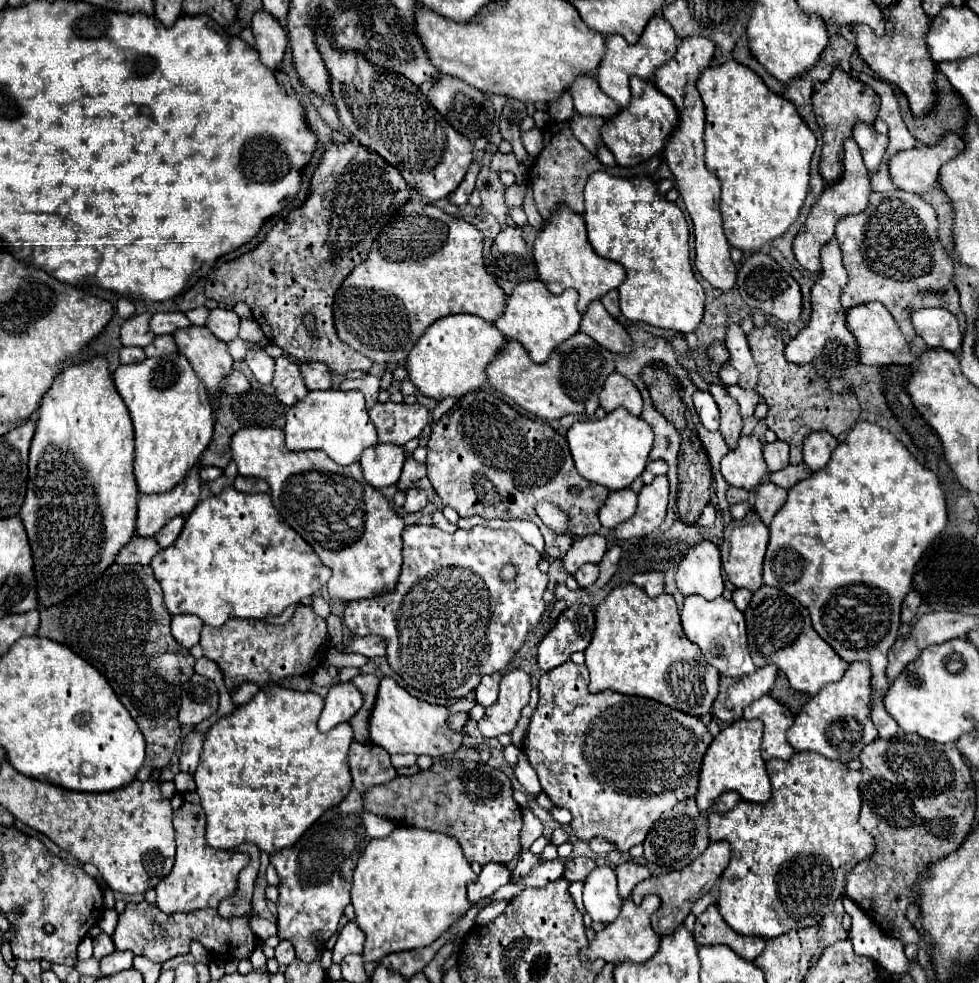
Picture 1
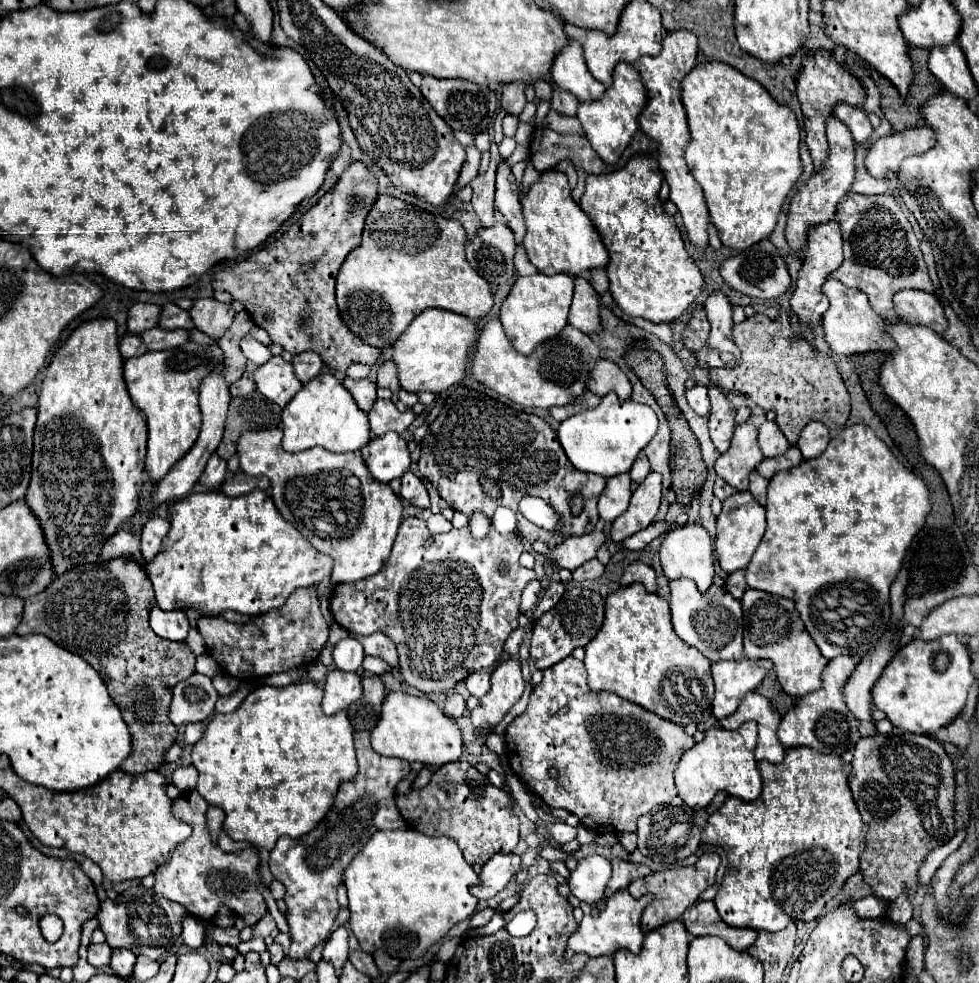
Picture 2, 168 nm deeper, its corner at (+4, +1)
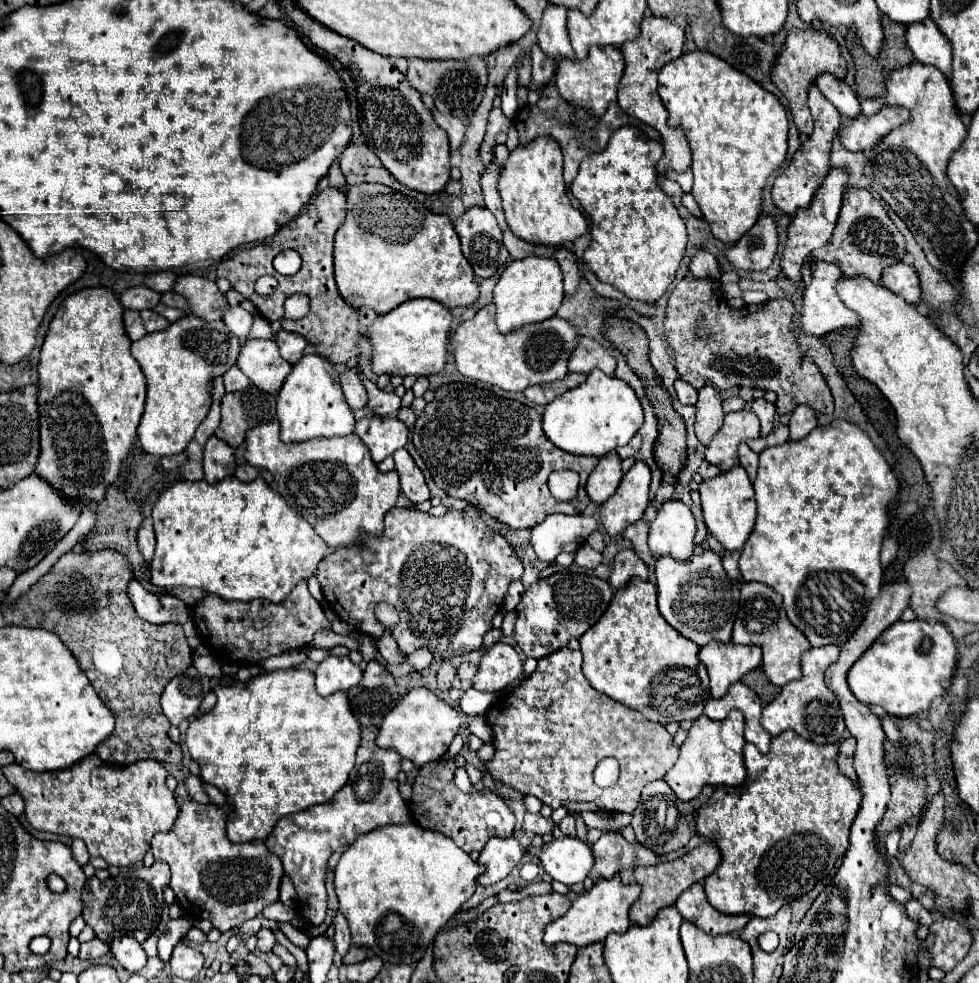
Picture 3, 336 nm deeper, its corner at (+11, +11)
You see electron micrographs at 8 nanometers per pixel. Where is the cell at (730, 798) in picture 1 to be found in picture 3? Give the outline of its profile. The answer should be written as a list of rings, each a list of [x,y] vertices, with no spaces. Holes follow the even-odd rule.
[[[657,779],[657,781],[651,781],[645,789],[643,789],[643,797],[637,805],[637,809],[633,811],[633,829],[635,829],[635,837],[641,845],[653,849],[655,853],[671,853],[671,851],[677,851],[677,849],[683,849],[689,839],[695,835],[695,815],[699,811],[699,807],[711,797],[713,793],[713,787],[705,787],[701,791],[701,797],[697,797],[695,801],[689,801],[689,803],[683,803],[683,801],[677,801],[677,797],[673,795],[671,787]]]

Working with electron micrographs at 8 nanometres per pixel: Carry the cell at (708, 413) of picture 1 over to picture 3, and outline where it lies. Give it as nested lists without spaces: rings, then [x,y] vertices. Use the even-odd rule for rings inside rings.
[[[681,379],[675,381],[675,391],[677,391],[677,399],[683,403],[683,405],[695,405],[697,403],[697,389]]]

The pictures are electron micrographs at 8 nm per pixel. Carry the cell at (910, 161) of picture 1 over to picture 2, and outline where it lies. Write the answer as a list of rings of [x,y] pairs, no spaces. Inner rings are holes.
[[[918,125],[902,133],[878,139],[866,153],[866,169],[876,179],[896,177],[900,163],[912,155],[924,155],[936,145],[936,133],[928,125]]]

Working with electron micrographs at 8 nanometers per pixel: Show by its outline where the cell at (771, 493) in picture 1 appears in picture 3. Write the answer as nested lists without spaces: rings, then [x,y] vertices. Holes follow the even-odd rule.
[[[741,443],[741,445],[739,445],[739,459],[741,459],[741,465],[745,467],[749,479],[753,481],[753,479],[755,479],[755,473],[757,473],[757,459],[759,459],[757,453],[753,453],[753,451],[747,447],[747,443]]]

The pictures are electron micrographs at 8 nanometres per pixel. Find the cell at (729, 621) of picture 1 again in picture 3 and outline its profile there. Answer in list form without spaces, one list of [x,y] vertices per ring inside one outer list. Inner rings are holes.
[[[703,549],[703,553],[693,553],[689,561],[659,557],[655,563],[655,575],[659,611],[675,631],[695,641],[699,647],[709,641],[731,641],[735,621],[733,601],[739,601],[739,585],[725,573],[721,557],[715,551]]]

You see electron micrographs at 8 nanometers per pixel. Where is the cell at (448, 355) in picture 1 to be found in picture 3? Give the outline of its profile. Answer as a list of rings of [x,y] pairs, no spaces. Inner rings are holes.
[[[411,299],[385,315],[379,315],[367,331],[373,347],[371,371],[375,375],[415,375],[427,377],[439,373],[447,359],[447,337],[451,329],[451,313],[445,305],[433,299]]]

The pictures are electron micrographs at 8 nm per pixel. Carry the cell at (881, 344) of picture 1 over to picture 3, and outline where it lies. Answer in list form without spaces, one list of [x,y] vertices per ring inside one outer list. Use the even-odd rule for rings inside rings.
[[[819,261],[819,263],[813,263],[811,267],[811,283],[805,287],[803,291],[803,309],[801,309],[801,319],[799,319],[799,327],[803,333],[809,333],[809,335],[825,335],[825,333],[831,333],[839,327],[859,327],[859,317],[857,313],[853,313],[851,309],[847,309],[841,299],[837,297],[837,291],[835,291],[835,283],[841,275],[841,271],[837,269],[837,265],[833,263],[825,263],[825,261]]]

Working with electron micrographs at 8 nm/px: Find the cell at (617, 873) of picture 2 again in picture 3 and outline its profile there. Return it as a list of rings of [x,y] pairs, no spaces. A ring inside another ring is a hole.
[[[607,831],[599,837],[597,843],[591,845],[595,865],[589,871],[589,877],[593,879],[593,883],[597,883],[601,879],[611,879],[615,873],[619,873],[623,869],[635,869],[639,865],[655,865],[661,861],[673,861],[697,847],[699,841],[710,842],[706,837],[696,833],[683,849],[667,855],[655,855],[651,849],[645,849],[637,841],[629,843],[629,841],[625,841],[625,837],[621,833]]]

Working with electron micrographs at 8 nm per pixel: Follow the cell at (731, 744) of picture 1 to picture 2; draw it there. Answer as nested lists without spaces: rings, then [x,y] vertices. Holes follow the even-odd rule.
[[[752,721],[740,725],[734,731],[722,727],[708,729],[704,739],[696,743],[688,753],[684,753],[684,759],[680,759],[674,771],[680,799],[692,809],[704,809],[718,791],[726,791],[728,795],[740,797],[744,801],[758,799],[762,793],[762,777],[754,759],[754,747],[756,723]]]

